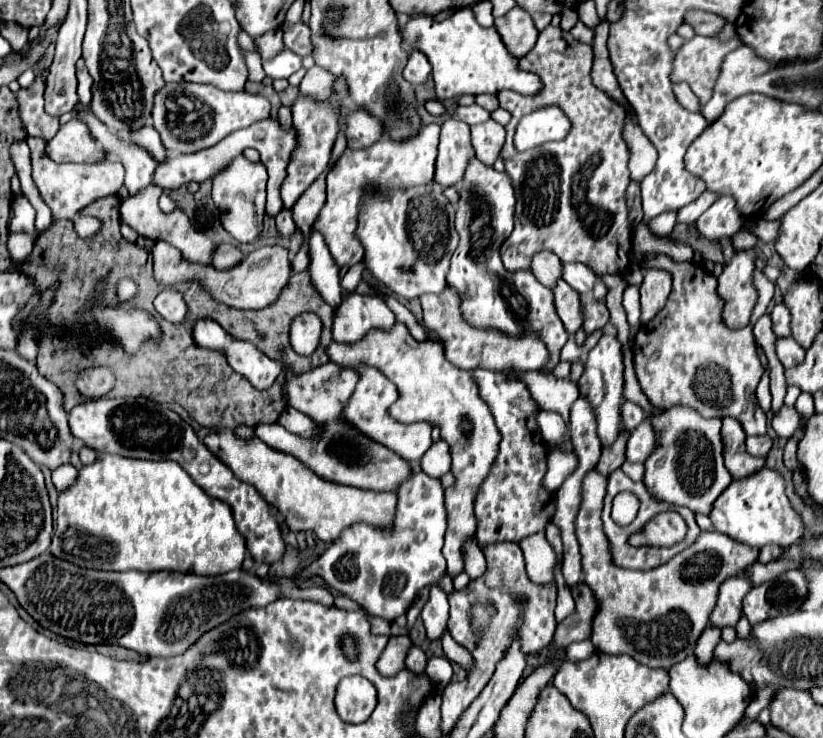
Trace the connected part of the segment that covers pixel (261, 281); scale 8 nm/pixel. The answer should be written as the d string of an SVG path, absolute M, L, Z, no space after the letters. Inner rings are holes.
M260 247L252 253L248 253L244 257L244 261L240 265L236 265L236 269L232 271L236 277L230 279L228 283L218 283L218 279L212 279L212 275L220 273L216 269L204 269L204 281L202 285L206 289L210 289L210 293L218 299L224 301L226 305L232 305L236 309L264 309L272 303L278 301L280 293L288 287L290 283L290 275L292 275L292 267L288 261L288 249L284 247Z

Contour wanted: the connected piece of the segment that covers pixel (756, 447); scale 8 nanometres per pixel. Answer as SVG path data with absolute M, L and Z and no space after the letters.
M760 435L760 437L746 437L746 449L750 455L756 455L756 457L762 457L762 455L768 455L772 447L772 439L768 435Z

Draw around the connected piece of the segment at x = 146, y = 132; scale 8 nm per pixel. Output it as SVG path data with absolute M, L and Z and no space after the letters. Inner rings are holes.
M140 127L130 133L130 141L142 149L146 149L158 163L166 161L166 147L162 145L162 139L154 127Z

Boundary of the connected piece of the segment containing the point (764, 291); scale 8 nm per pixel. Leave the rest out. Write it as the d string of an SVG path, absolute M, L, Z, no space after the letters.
M760 269L756 271L756 289L758 289L758 303L756 303L756 309L752 313L750 323L756 323L766 313L770 299L772 299L772 281L768 281L766 275L762 275Z

